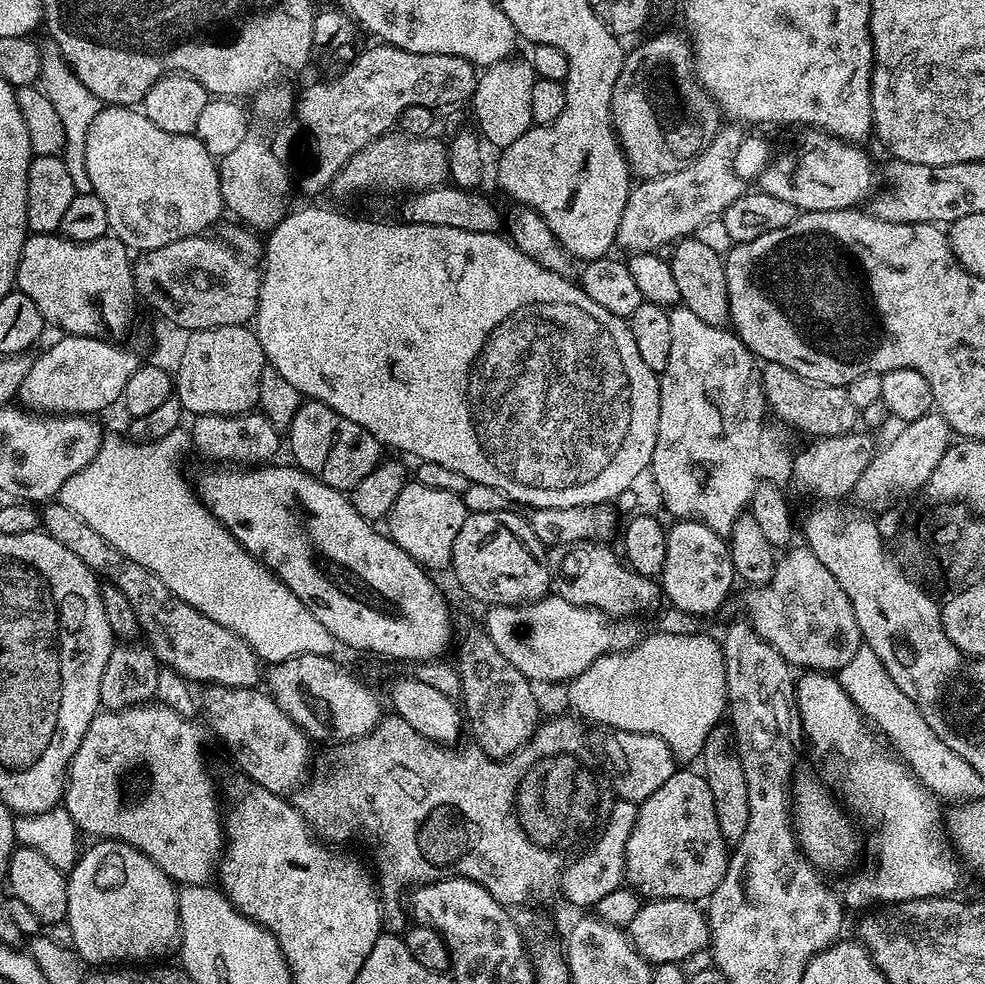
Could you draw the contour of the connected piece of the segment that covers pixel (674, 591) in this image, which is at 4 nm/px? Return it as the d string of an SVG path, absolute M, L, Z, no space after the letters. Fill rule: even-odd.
M680 518L673 524L676 525L667 529L666 562L660 571L658 583L666 600L678 611L688 616L708 616L727 602L732 592L732 580L737 579L728 540L697 520Z

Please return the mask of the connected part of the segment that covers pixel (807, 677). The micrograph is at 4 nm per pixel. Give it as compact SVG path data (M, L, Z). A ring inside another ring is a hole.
M801 671L796 680L796 705L806 748L812 751L813 758L820 763L819 775L835 789L849 813L857 812L862 819L880 824L880 857L865 872L853 871L847 877L849 880L845 882L842 891L843 907L848 910L868 910L873 906L900 904L904 900L921 900L955 893L955 888L960 884L962 864L946 835L942 808L940 812L941 801L920 783L919 776L911 767L907 768L902 761L895 760L888 753L889 745L875 731L868 732L866 717L860 713L858 706L854 706L850 694L842 690L839 679L823 671Z

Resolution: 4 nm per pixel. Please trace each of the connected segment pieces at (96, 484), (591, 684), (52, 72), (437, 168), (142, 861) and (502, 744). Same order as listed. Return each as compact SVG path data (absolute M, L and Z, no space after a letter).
M177 430L166 434L158 442L135 444L133 440L120 436L103 437L98 454L90 466L78 470L62 486L58 494L59 503L64 504L86 526L98 530L110 546L114 546L126 558L134 558L138 566L146 566L182 602L194 606L206 618L214 618L218 626L234 630L253 648L261 661L269 665L280 664L286 658L299 656L300 599L258 558L254 558L237 540L210 514L210 510L196 495L193 485L184 481L180 473L180 455L190 444L187 431Z
M656 632L653 636L645 635L635 646L626 649L624 652L611 652L594 662L590 662L590 666L586 666L586 670L582 670L582 674L578 674L573 680L567 681L566 688L568 688L568 704L573 708L569 709L581 721L589 722L588 720L593 720L596 724L604 724L600 726L605 729L617 728L638 734L654 734L658 738L662 738L662 742L666 742L666 746L670 746L670 750L676 754L677 761L684 766L691 765L688 764L691 760L699 761L701 759L704 743L710 734L710 730L714 725L725 719L728 707L726 666L724 665L724 650L721 641L719 639L711 640L708 636L699 636L696 632Z
M41 43L39 50L40 79L38 87L46 94L47 100L54 106L58 118L62 121L62 130L66 134L62 153L66 162L66 170L70 173L76 193L90 193L92 192L90 176L86 174L86 130L90 130L90 122L94 122L94 118L100 112L102 107L100 99L94 94L90 94L90 90L86 90L86 86L82 86L82 82L78 82L74 70L62 58L62 54L56 49L55 44Z
M389 134L380 136L374 142L370 142L354 158L342 166L342 170L332 180L331 194L336 196L352 196L355 192L404 192L403 194L415 194L425 192L431 188L439 188L449 179L448 175L448 150L445 141L436 140L435 135L430 136L405 136L403 134Z
M101 840L95 841L94 846L90 847L88 851L81 853L77 859L77 864L72 868L67 875L67 921L66 926L70 928L72 936L71 945L78 957L83 963L90 966L114 966L117 964L144 964L147 962L156 962L158 958L162 958L170 953L172 955L179 949L180 945L180 919L177 914L177 887L175 883L169 879L167 874L156 866L154 862L147 858L136 848L130 846L128 843L122 843L121 840Z
M483 627L468 628L460 640L460 649L456 652L454 663L460 673L460 693L462 708L466 713L466 724L472 727L475 747L480 748L494 760L503 760L514 755L535 734L542 723L540 704L536 701L533 681L528 680L511 662L494 646Z

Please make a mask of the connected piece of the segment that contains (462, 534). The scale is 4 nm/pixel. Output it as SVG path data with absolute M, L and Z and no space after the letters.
M512 511L471 513L454 541L451 575L456 575L466 595L481 600L484 606L531 604L550 592L552 573L548 571L546 546L530 530L527 519Z

